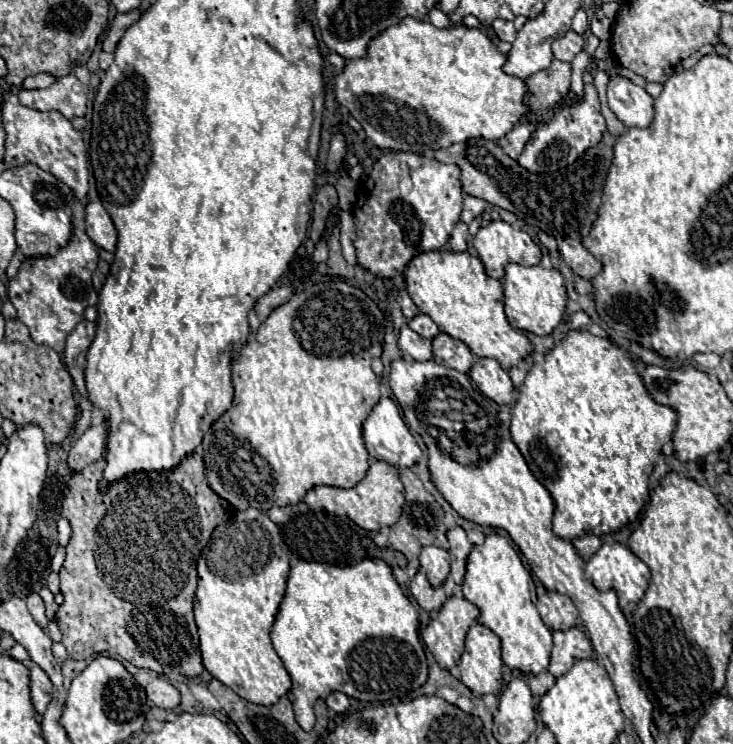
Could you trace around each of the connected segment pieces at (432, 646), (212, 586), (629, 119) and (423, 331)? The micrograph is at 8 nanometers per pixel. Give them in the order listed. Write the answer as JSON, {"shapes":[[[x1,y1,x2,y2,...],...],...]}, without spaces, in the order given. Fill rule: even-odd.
{"shapes":[[[450,596,436,618,422,630,422,640,442,668,452,668,464,652,464,638,480,616,478,606,466,598]],[[248,508,236,512,228,522,216,526,210,542,198,558,198,588,194,600,194,618,200,634,200,652,204,668,232,688,238,696,254,702,272,706,288,694,292,680,284,668,280,656,272,648,270,628,274,624,278,606,284,598,288,578,288,550,280,536,280,528,268,518,266,512]],[[616,76,608,84,608,104,628,128,646,128,654,118,654,98,632,80]],[[418,314,416,318,412,318,412,320,408,322,408,326,410,326,414,332,418,332,422,338,428,338,428,340,432,340,434,336,440,334,440,330,438,330,438,326,434,324,434,320,432,320,430,316,426,316,426,314]]]}

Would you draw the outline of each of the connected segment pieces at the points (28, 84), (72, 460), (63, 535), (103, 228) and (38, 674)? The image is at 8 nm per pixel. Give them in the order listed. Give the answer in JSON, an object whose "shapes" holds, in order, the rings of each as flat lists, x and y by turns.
{"shapes":[[[38,74,38,76,32,76,32,78,26,78,24,80,24,84,22,84,22,88,28,88,28,90,32,90,32,88,48,88,52,82,56,82,58,78,56,76,50,76,50,74]],[[104,420,98,426,90,426,80,438,74,440,70,454,68,454,68,464,72,470,82,470,84,466,96,462,106,448,108,442,108,420]],[[60,518,60,520,58,520,59,544,62,544,62,546,66,546,66,544,68,544,68,540,70,540,70,534,72,534,72,528,70,528,68,520,66,520,66,518]],[[90,202,86,206,86,234,90,236,90,240,108,250,114,252,116,250,116,228,106,212,106,208,100,202]],[[38,664,30,666,30,680,32,680,32,686,30,686,32,688,32,704,38,714,44,714,46,706,52,700,52,692,54,692,52,682]]]}

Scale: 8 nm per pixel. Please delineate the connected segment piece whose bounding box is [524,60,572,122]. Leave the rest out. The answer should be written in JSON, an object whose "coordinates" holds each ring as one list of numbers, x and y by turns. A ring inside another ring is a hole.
{"coordinates":[[554,60,548,70,540,70,526,80,530,90,528,106,532,114,524,122,542,118,542,114,548,108,552,108,562,100,562,96,568,92,568,86,570,86,570,70,572,68,568,62]]}

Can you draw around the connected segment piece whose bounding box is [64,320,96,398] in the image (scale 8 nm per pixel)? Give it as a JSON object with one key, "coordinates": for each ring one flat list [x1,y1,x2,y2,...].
{"coordinates":[[88,320,80,322,80,326,76,326,76,330,68,336,64,350,66,370,74,380,74,390,82,398,88,398,84,388,84,366,86,366,86,352,94,340,94,334,96,334,96,322,88,322]]}

